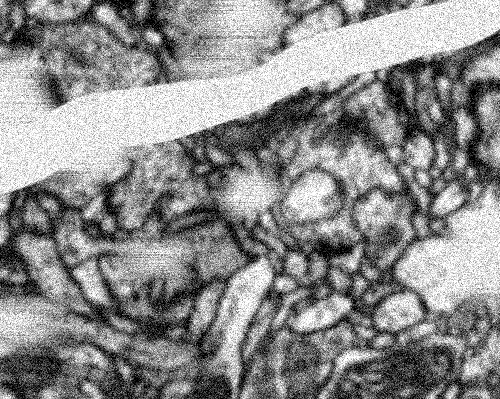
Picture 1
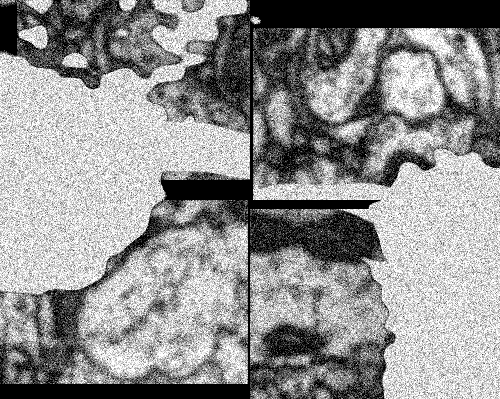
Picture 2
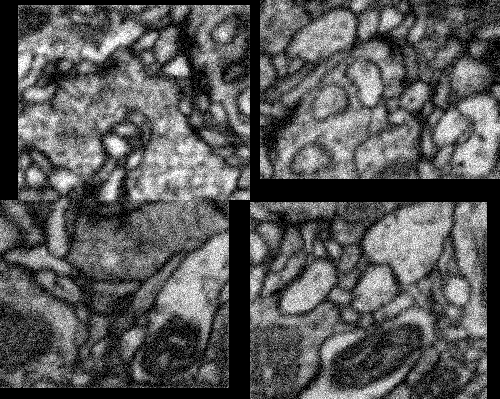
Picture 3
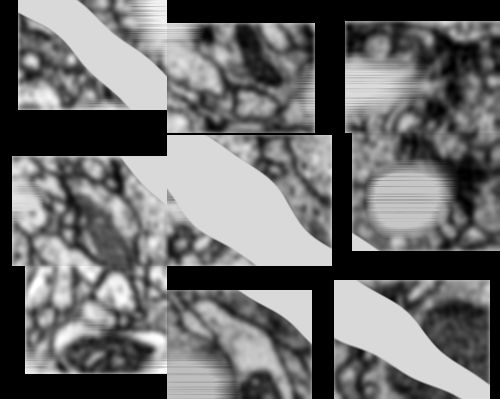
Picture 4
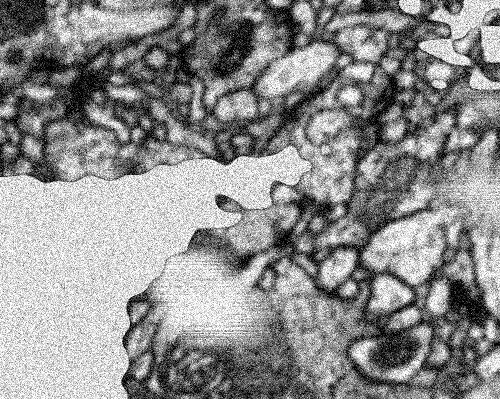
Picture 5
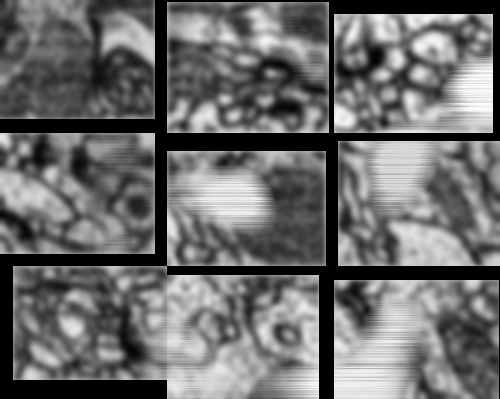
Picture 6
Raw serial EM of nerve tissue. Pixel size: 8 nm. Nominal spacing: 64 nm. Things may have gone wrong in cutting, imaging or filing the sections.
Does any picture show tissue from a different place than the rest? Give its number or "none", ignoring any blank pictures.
2

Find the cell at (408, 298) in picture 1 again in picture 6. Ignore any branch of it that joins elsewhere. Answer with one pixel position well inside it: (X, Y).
(437, 47)

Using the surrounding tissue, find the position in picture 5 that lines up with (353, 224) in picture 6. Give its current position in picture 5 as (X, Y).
(483, 217)

